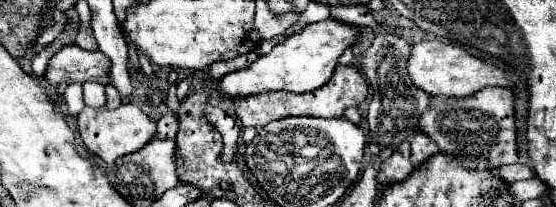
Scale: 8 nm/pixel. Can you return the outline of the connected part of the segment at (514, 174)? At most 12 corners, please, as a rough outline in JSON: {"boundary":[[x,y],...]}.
{"boundary":[[524,164],[500,166],[494,174],[506,182],[528,180],[534,172]]}

